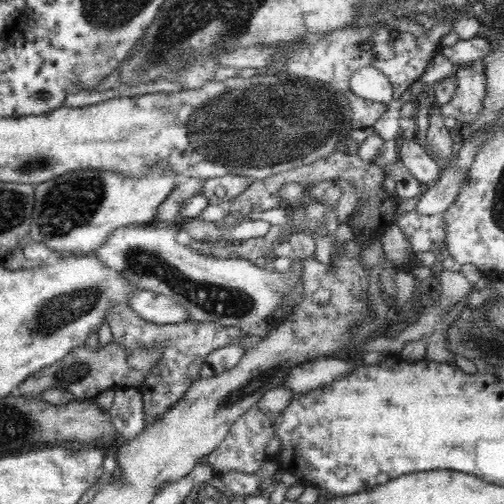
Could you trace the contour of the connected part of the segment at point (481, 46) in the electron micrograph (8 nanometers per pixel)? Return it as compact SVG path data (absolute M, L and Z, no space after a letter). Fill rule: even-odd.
M474 37L462 40L453 46L442 47L443 55L456 67L467 66L475 60L483 60L492 54L492 41L488 37Z

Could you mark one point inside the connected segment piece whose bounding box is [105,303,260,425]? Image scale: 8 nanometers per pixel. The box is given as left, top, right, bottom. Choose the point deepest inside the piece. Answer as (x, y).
(185, 345)

